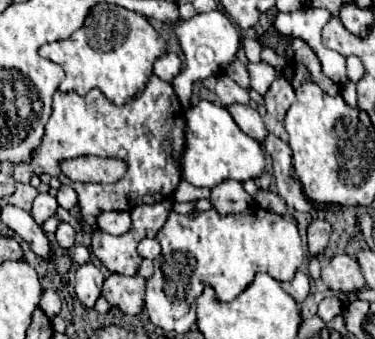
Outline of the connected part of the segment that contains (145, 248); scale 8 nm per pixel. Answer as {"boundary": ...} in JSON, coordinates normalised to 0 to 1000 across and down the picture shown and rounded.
{"boundary":[[[379,705],[368,723],[368,746],[384,764],[416,764],[427,752],[427,717],[416,705]]]}

